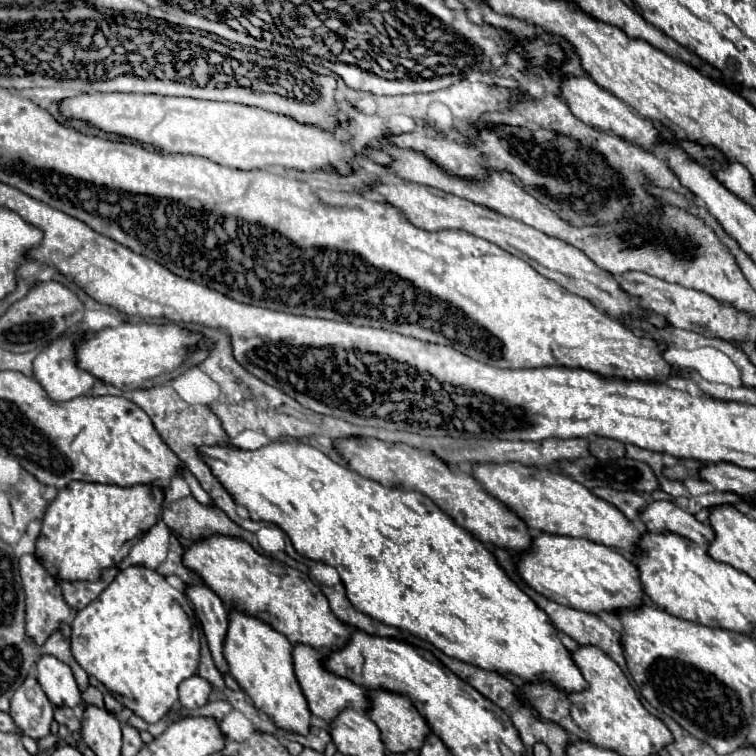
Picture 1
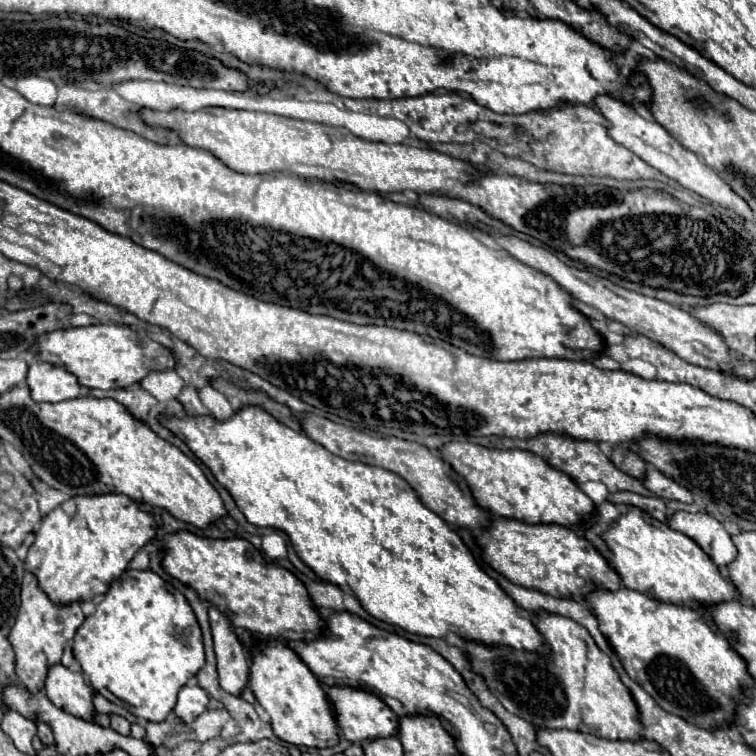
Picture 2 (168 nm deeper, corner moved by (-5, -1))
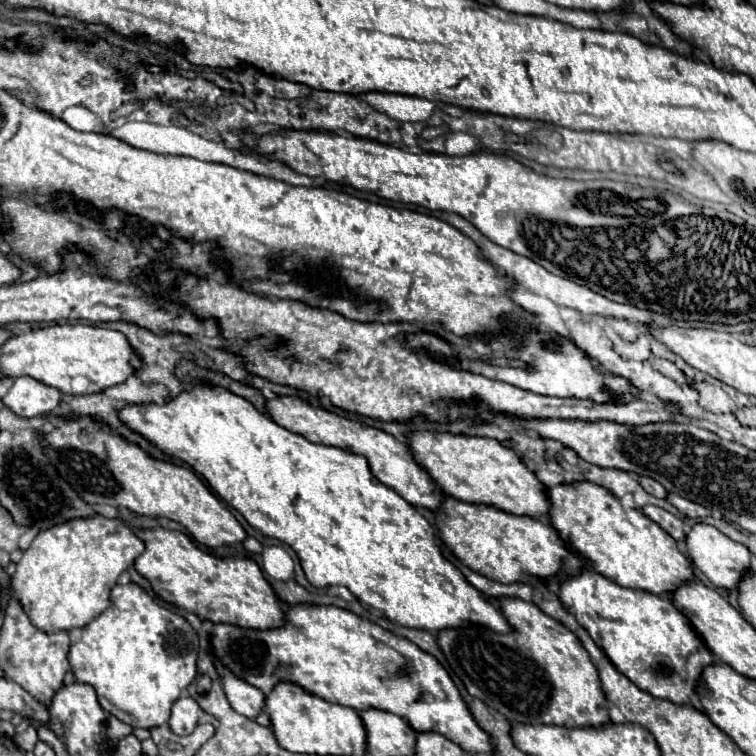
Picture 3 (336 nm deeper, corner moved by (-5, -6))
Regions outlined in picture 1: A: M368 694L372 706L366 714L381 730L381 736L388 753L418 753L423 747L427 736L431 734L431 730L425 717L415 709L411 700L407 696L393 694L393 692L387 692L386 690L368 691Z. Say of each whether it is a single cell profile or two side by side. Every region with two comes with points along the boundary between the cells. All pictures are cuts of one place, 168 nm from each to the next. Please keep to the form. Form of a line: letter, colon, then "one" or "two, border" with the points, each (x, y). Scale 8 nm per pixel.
A: one

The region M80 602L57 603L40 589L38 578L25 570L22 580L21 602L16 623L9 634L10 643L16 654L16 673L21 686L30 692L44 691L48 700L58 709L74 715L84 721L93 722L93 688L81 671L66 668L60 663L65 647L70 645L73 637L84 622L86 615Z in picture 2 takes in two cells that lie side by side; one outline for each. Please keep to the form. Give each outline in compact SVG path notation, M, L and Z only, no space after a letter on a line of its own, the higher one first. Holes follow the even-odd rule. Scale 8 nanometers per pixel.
M25 570L22 580L21 602L16 623L9 634L10 643L16 654L16 673L21 686L30 692L44 691L48 668L60 662L65 647L70 645L73 637L84 622L86 615L80 602L57 603L40 589L38 578Z
M60 662L51 665L45 680L44 693L58 709L84 721L93 722L93 688L81 671L66 668Z

